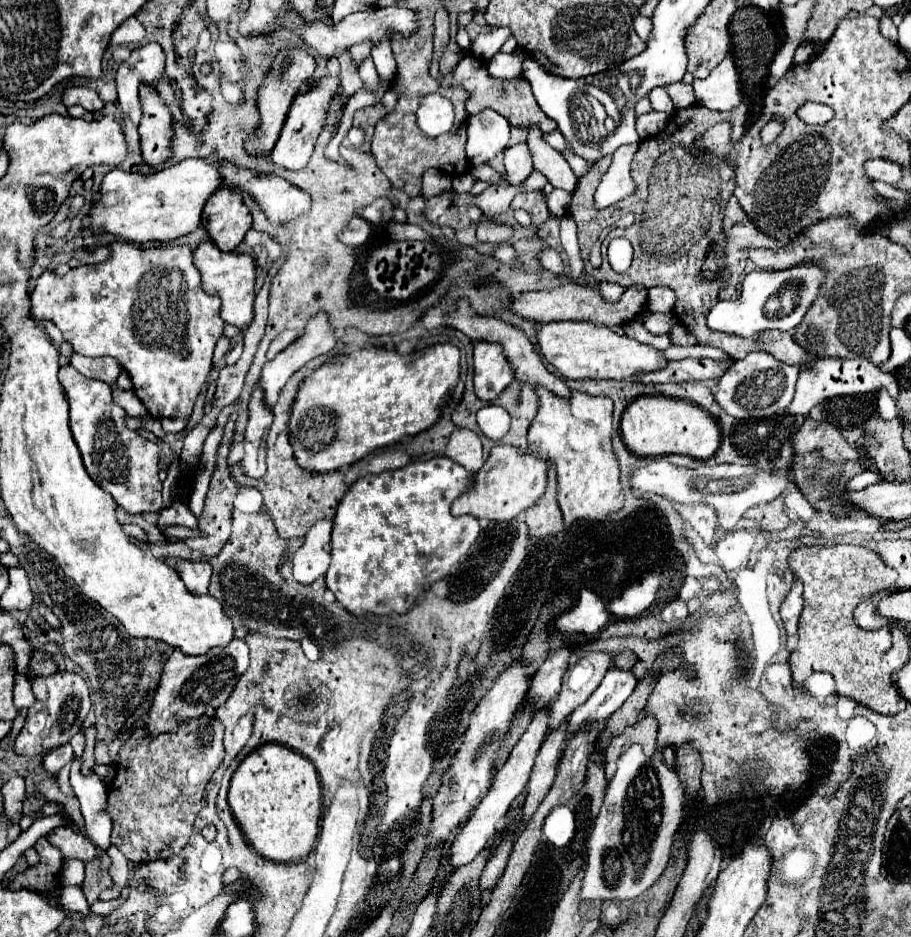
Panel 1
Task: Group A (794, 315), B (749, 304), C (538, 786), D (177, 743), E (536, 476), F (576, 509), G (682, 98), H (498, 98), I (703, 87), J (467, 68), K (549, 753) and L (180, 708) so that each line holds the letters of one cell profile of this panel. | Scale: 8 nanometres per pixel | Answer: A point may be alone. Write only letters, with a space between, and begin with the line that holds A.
A B
C K
D
E
F
G
H J
I
L

